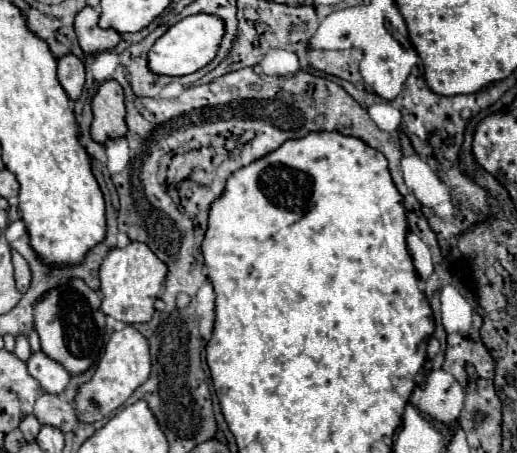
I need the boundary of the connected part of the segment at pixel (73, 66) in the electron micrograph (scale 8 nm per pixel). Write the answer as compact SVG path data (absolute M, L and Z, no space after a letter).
M66 54L58 58L58 80L66 94L76 100L84 86L84 62L76 54Z

